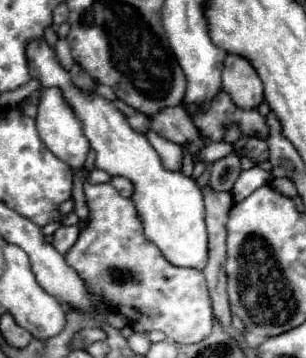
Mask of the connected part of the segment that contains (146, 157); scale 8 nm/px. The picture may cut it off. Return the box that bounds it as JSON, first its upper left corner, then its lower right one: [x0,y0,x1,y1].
[26,37,208,269]

